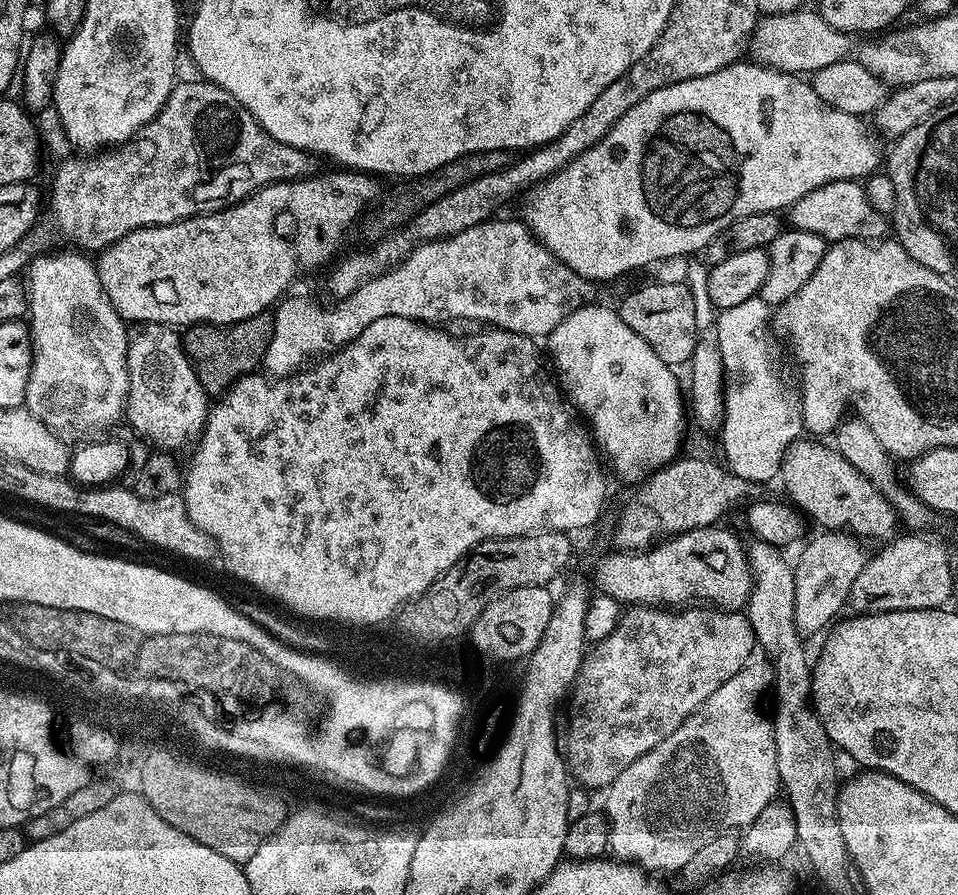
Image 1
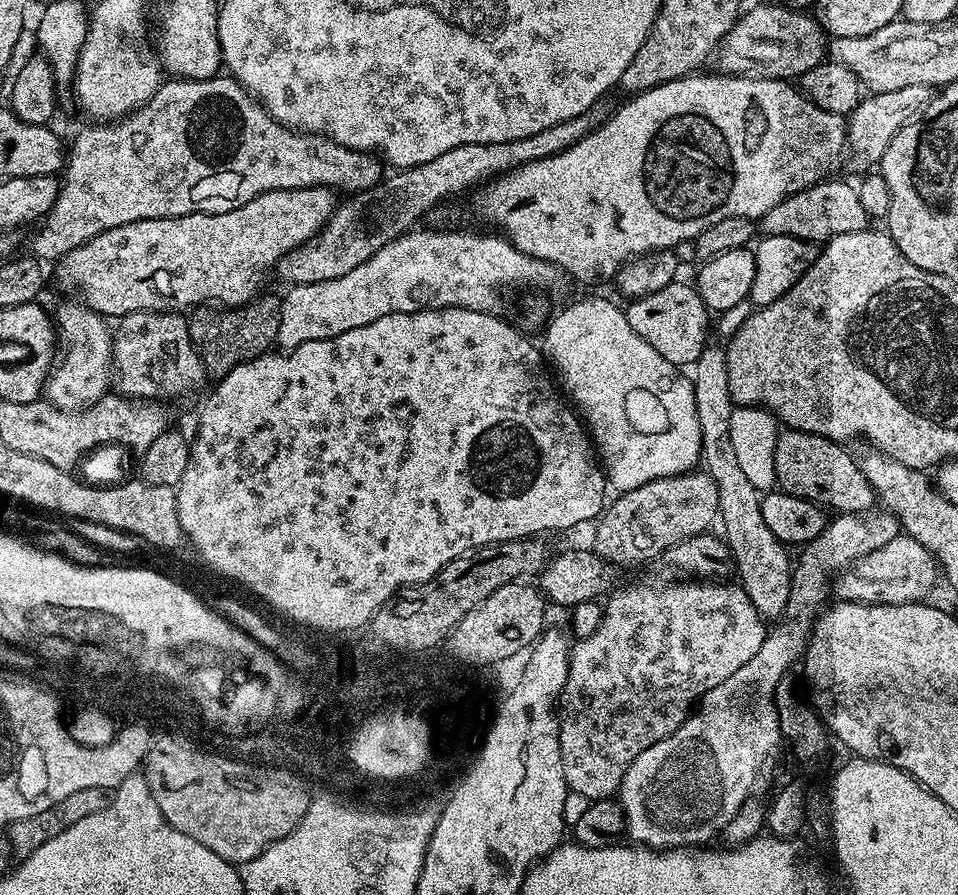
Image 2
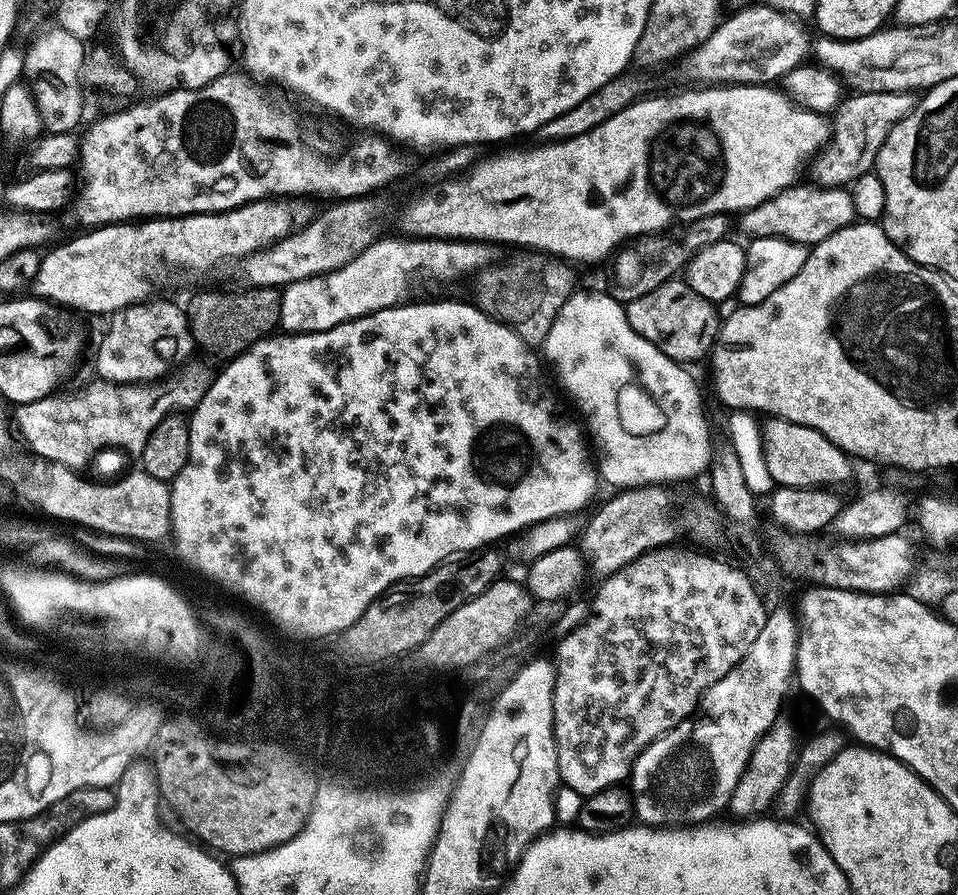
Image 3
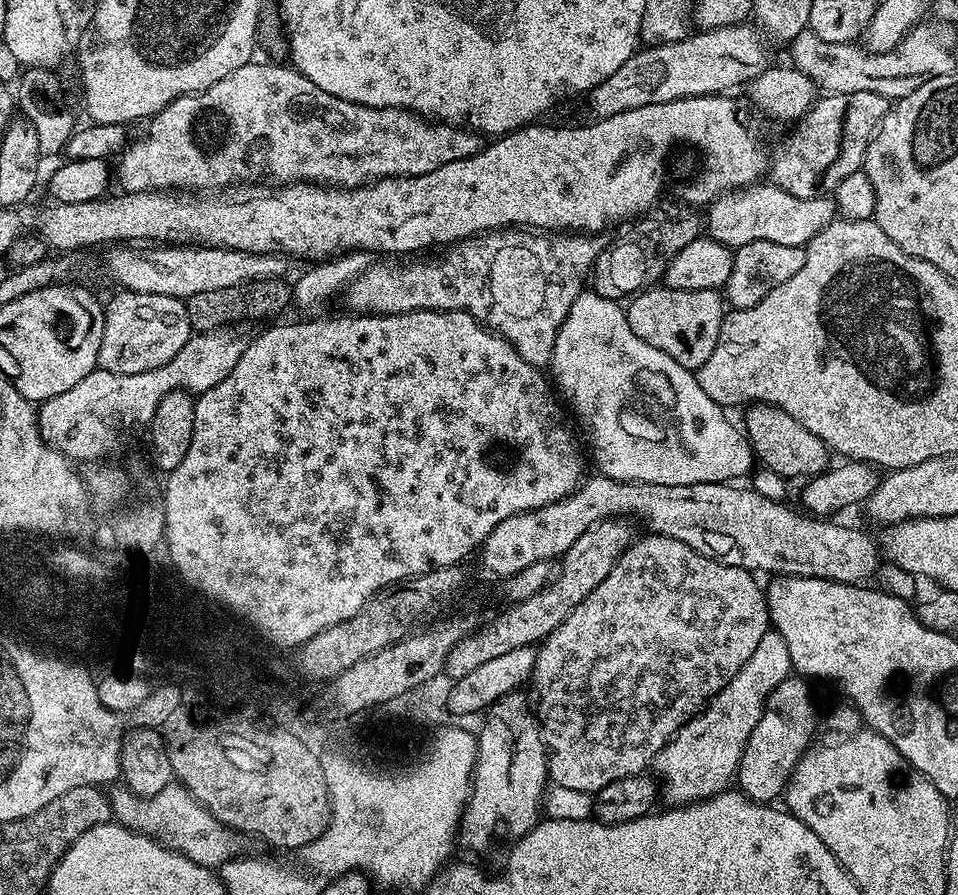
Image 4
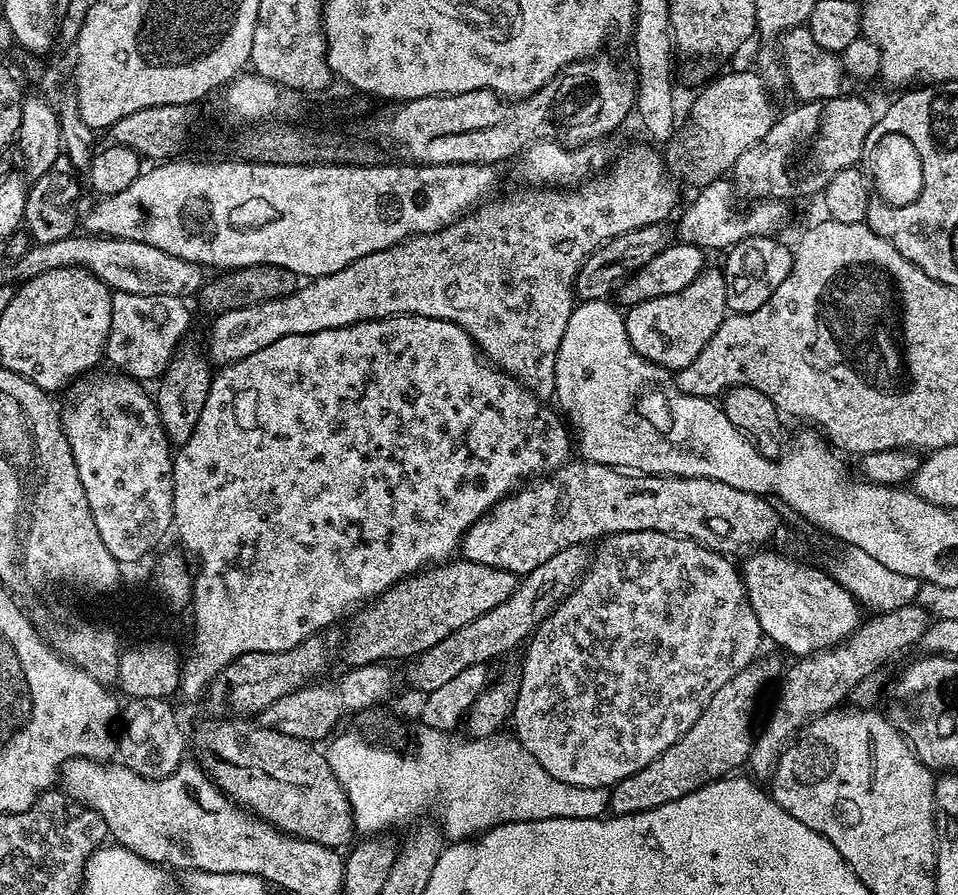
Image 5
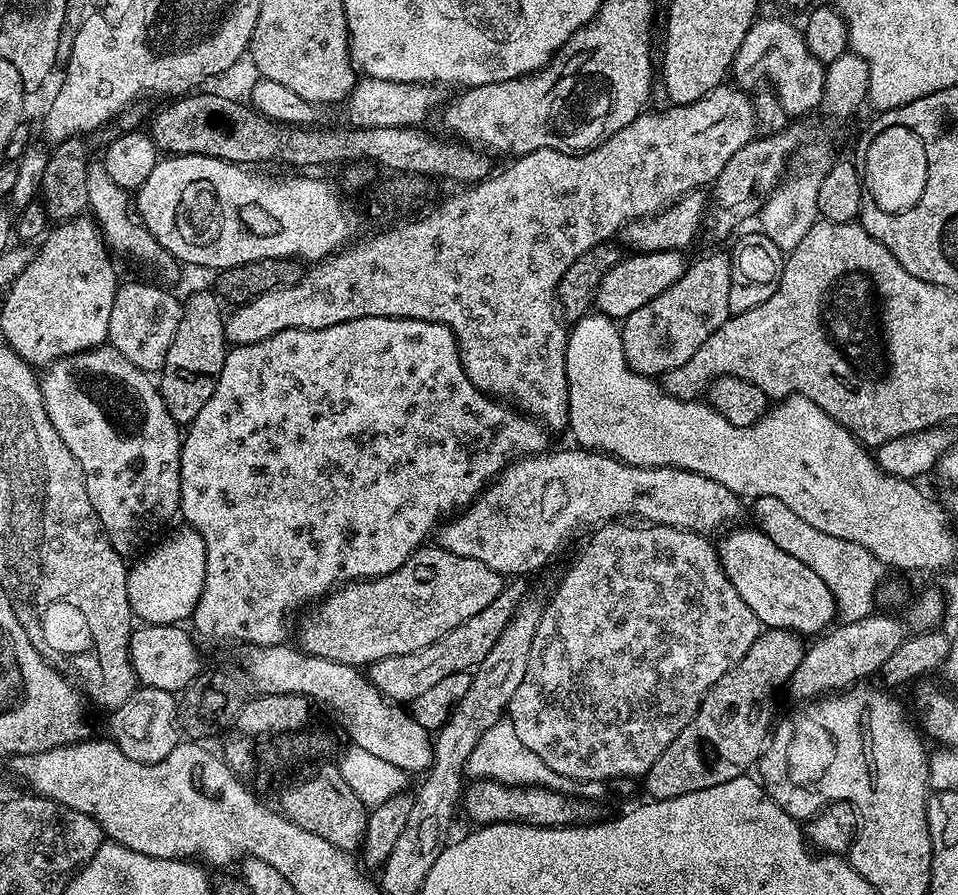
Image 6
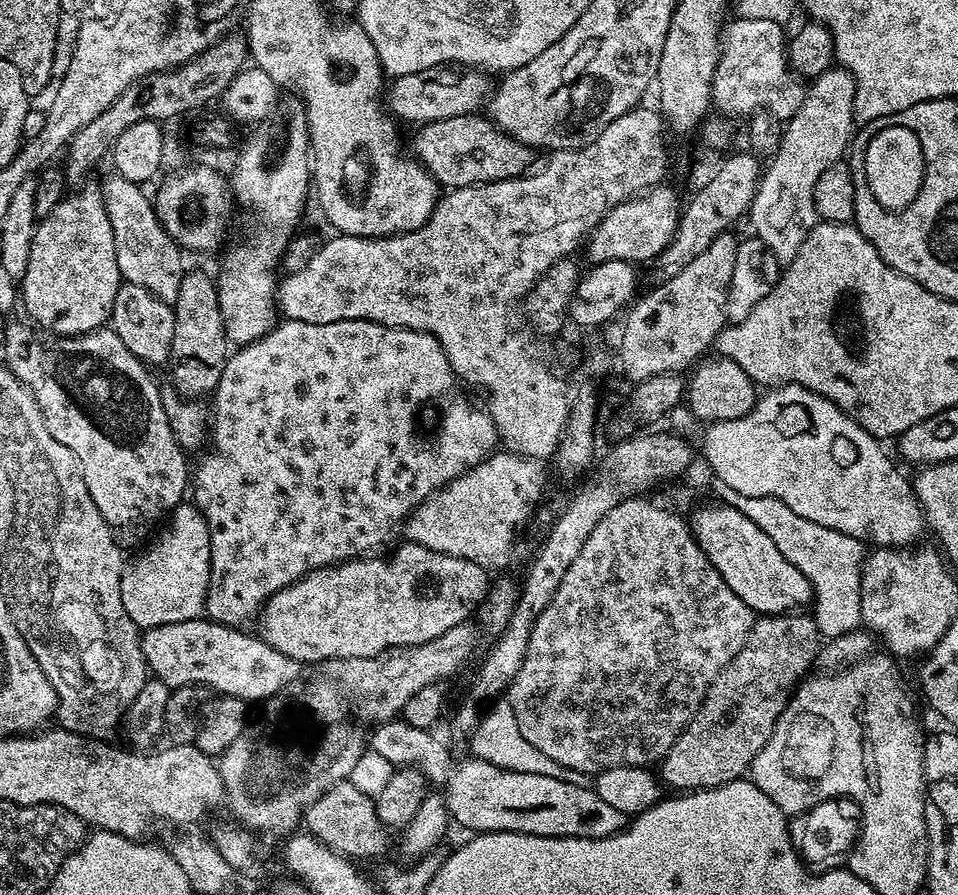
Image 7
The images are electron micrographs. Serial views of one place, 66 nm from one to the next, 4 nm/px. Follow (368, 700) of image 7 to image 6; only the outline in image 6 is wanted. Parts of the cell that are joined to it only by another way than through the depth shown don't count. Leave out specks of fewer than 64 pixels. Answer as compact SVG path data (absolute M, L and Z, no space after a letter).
M509 583L502 590L502 594L498 594L498 598L494 598L494 602L486 606L486 610L462 622L462 626L454 626L454 630L438 638L438 642L422 650L414 650L414 654L398 654L382 658L377 664L371 665L370 681L376 687L377 693L392 702L411 702L414 698L418 698L418 694L423 694L427 688L435 686L441 678L450 678L450 674L475 669L480 660L486 658L486 654L490 654L494 642L502 638L502 630L506 630L514 610L524 599L526 589L520 584L523 583Z

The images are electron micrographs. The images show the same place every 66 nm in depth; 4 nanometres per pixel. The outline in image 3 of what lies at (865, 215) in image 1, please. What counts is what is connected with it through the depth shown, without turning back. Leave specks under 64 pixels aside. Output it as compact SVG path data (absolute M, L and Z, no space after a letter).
M797 182L791 188L774 194L766 202L739 213L740 228L748 238L777 236L795 244L813 245L830 238L857 219L852 193L847 187L821 188L810 182Z

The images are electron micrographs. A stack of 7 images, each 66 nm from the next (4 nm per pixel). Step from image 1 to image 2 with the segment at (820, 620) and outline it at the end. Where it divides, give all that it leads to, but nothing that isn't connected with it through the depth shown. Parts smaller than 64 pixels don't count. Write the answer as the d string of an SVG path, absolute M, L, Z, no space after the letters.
M876 511L837 515L835 518L829 519L828 525L822 530L822 534L818 534L818 538L803 545L801 552L804 553L801 554L800 561L797 559L791 569L789 601L786 602L783 613L786 619L788 618L786 620L787 627L794 627L796 632L800 632L800 628L807 628L811 633L818 609L829 599L827 596L828 592L830 596L830 581L834 574L847 568L858 558L878 550L878 546L886 546L886 542L901 535L900 523L896 521L891 512Z

